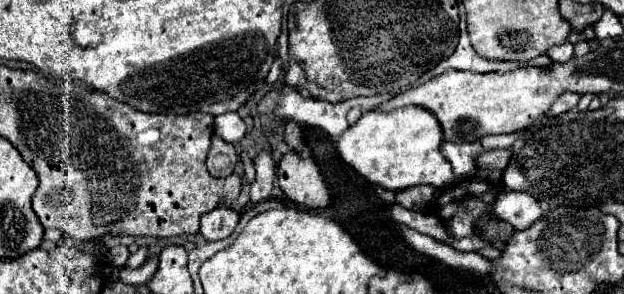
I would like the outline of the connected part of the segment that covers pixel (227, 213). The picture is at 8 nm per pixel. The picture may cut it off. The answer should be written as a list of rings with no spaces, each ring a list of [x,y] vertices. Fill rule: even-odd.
[[[219,206],[201,216],[201,236],[205,240],[223,240],[229,238],[239,222],[239,212],[227,206]]]

